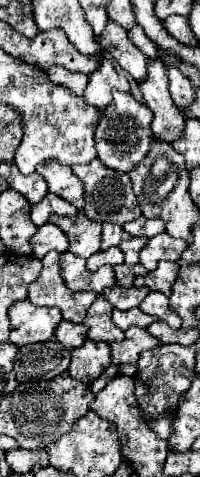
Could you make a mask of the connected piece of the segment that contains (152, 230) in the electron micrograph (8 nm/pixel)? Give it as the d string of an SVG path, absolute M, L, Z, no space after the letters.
M141 216L141 218L137 218L137 220L133 220L133 222L129 222L129 224L123 224L123 230L125 232L129 232L131 236L145 236L145 238L153 238L153 236L157 236L157 234L161 234L161 232L165 232L165 222L163 220L159 220L159 218L145 218L145 216Z

